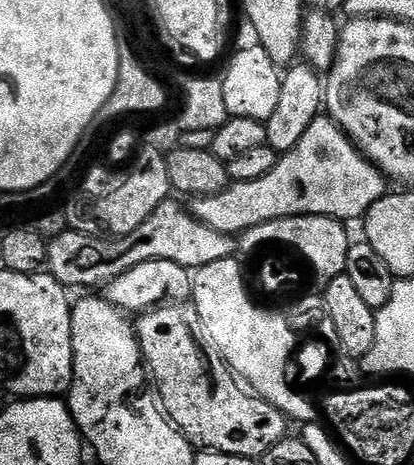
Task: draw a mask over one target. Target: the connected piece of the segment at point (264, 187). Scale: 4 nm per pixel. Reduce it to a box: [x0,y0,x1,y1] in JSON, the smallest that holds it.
[189,113,389,236]

